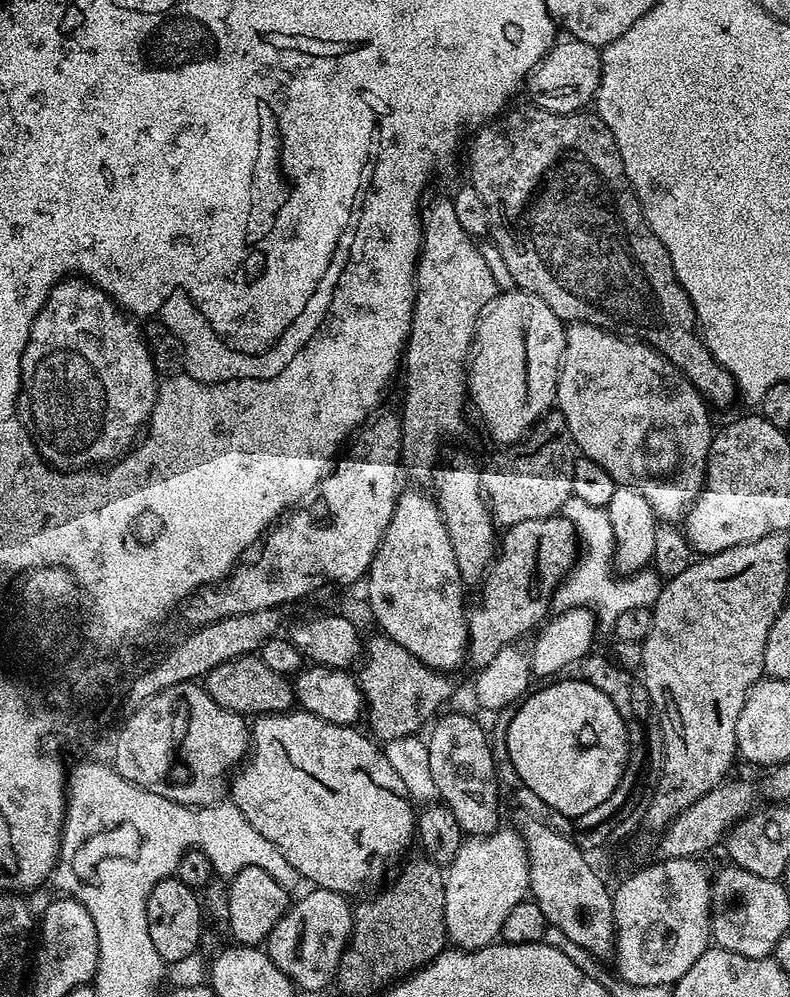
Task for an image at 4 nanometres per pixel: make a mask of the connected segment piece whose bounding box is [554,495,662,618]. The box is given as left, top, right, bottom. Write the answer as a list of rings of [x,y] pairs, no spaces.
[[[573,495],[564,504],[562,512],[576,528],[579,543],[582,545],[582,555],[576,567],[558,589],[558,595],[554,600],[557,609],[591,606],[601,617],[604,615],[615,618],[621,612],[632,611],[635,608],[648,608],[656,603],[656,599],[660,596],[662,580],[659,580],[652,570],[621,576],[614,574],[616,539],[614,526],[610,526],[607,508],[589,506],[587,502],[582,502],[582,498]]]

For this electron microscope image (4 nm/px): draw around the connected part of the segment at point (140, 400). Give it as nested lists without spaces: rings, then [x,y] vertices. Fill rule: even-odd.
[[[65,278],[52,287],[52,293],[40,307],[30,326],[30,338],[22,354],[22,366],[20,367],[20,395],[16,398],[18,415],[32,436],[33,442],[36,443],[36,448],[44,461],[53,468],[61,470],[84,470],[89,466],[107,466],[132,451],[138,437],[145,431],[148,419],[152,417],[152,411],[156,405],[158,373],[156,360],[151,350],[148,349],[147,342],[149,343],[141,325],[92,281],[83,278]]]

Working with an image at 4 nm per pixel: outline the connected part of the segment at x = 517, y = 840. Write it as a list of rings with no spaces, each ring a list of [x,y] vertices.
[[[504,826],[488,836],[468,836],[444,873],[446,930],[449,941],[455,947],[465,950],[484,948],[487,944],[497,943],[501,939],[502,922],[506,922],[510,910],[514,910],[514,906],[529,895],[529,878],[528,847],[525,846],[519,831],[512,829],[511,832],[507,826]]]

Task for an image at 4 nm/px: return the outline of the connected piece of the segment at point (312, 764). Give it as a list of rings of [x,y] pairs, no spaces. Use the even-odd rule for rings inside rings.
[[[303,710],[275,712],[269,716],[255,717],[250,728],[250,751],[243,761],[242,767],[230,780],[231,803],[235,804],[238,810],[242,810],[246,822],[250,822],[250,826],[254,826],[254,830],[258,830],[258,834],[262,834],[262,838],[266,838],[266,842],[274,842],[274,846],[278,846],[278,850],[282,850],[282,858],[286,858],[286,862],[290,862],[290,866],[294,866],[297,877],[304,879],[305,876],[310,882],[309,885],[340,892],[347,898],[354,897],[355,892],[365,891],[364,893],[367,893],[369,890],[375,889],[385,879],[383,876],[387,874],[388,867],[411,846],[412,842],[414,844],[414,837],[417,835],[418,812],[406,786],[402,784],[402,779],[398,778],[397,771],[387,762],[383,747],[371,735],[363,736],[359,732],[360,730],[356,726],[326,722]]]

